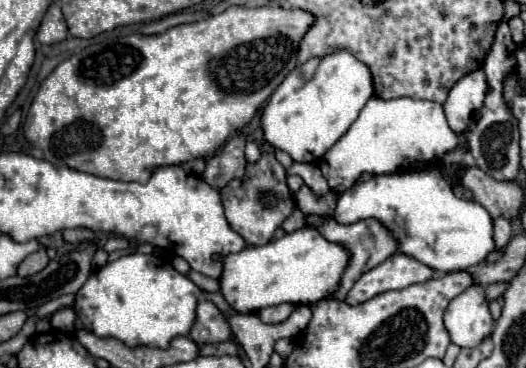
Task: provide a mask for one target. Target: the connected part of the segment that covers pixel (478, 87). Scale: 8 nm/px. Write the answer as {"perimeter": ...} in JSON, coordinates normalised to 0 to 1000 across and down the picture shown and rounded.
{"perimeter":[[[914,188],[895,193],[880,215],[873,215],[865,236],[854,247],[854,264],[842,285],[854,345],[869,361],[880,361],[892,345],[895,313],[918,291],[922,258],[926,258],[926,209]]]}

